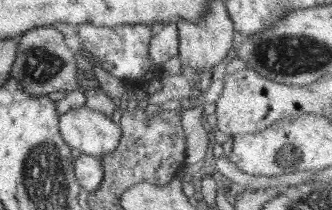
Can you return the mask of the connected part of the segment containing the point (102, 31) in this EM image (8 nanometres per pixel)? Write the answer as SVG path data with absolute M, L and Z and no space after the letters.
M82 23L78 26L77 35L80 37L82 48L102 63L104 71L128 85L139 86L146 84L153 76L162 75L162 67L153 65L149 58L150 43L157 31L157 26L148 24L101 27Z

